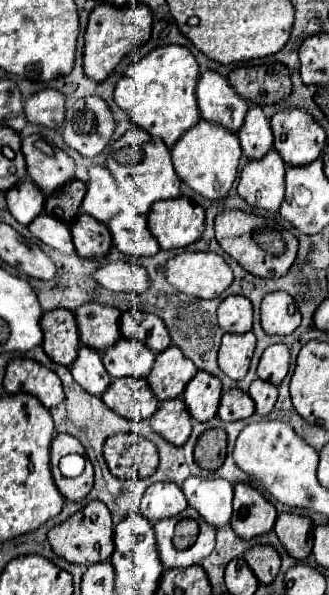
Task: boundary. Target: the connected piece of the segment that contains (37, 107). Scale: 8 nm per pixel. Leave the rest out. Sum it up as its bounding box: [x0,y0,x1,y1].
[24,89,66,129]

